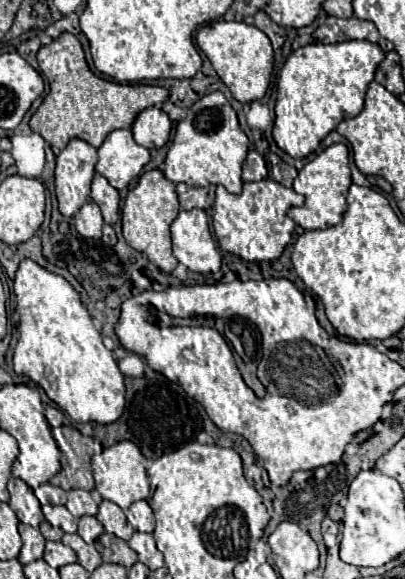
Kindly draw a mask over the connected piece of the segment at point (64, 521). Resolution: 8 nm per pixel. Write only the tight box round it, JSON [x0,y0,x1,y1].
[54,507,78,533]

